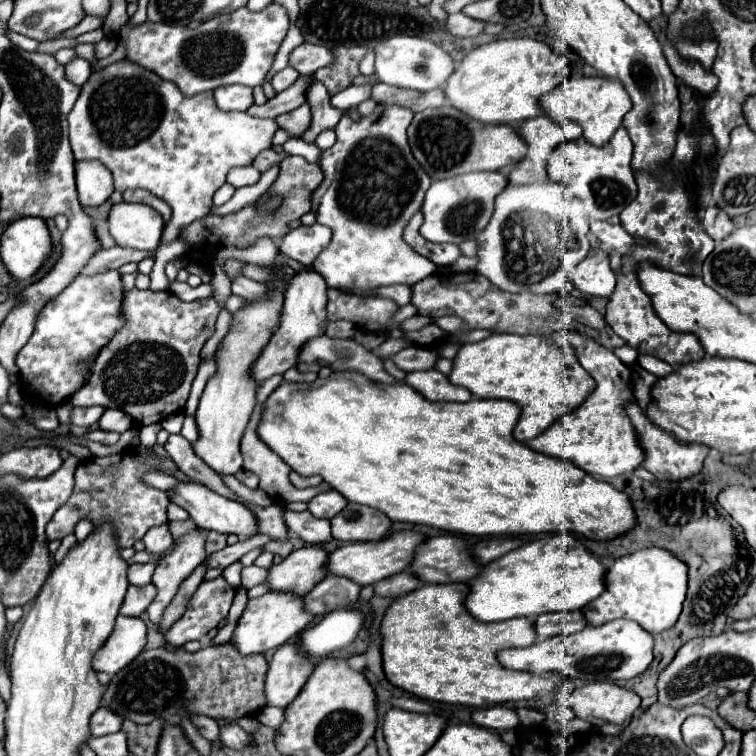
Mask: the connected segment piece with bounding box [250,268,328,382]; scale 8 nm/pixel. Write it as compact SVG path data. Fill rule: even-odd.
M304 268L294 274L294 278L286 286L280 328L274 332L266 348L260 352L258 360L254 360L254 364L250 366L250 378L254 382L262 382L274 374L284 374L288 368L296 366L300 346L310 338L322 334L326 326L326 290L328 290L326 282L312 268Z

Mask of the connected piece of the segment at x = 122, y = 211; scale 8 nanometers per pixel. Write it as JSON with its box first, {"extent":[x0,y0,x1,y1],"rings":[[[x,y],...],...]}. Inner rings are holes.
{"extent":[108,202,164,250],"rings":[[[118,202],[108,212],[108,228],[116,246],[136,250],[156,250],[164,222],[156,210],[146,204]]]}

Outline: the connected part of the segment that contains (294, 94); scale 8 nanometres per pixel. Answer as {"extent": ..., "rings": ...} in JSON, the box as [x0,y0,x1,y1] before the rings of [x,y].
{"extent":[246,76,310,118],"rings":[[[300,76],[290,88],[286,88],[284,92],[276,94],[272,100],[268,100],[266,104],[262,106],[250,106],[246,112],[250,116],[256,116],[256,118],[276,118],[284,112],[290,112],[298,106],[302,106],[306,102],[306,88],[308,88],[308,82],[310,82],[310,76]]]}

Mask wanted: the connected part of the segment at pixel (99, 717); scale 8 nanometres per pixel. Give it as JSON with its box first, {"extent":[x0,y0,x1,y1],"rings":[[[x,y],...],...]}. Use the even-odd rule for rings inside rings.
{"extent":[90,708,122,736],"rings":[[[98,708],[92,716],[90,728],[92,728],[92,736],[104,736],[104,734],[118,732],[122,728],[122,716],[110,712],[108,708]]]}

